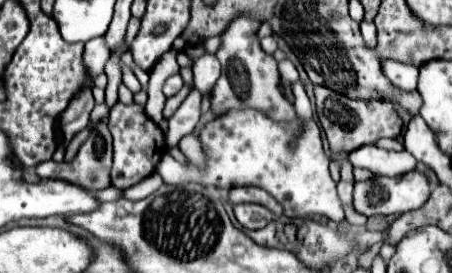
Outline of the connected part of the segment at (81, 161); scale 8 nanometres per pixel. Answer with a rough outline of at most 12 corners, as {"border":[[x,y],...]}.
{"border":[[94,125],[76,157],[46,161],[38,177],[62,177],[98,191],[110,187],[112,137]]}

